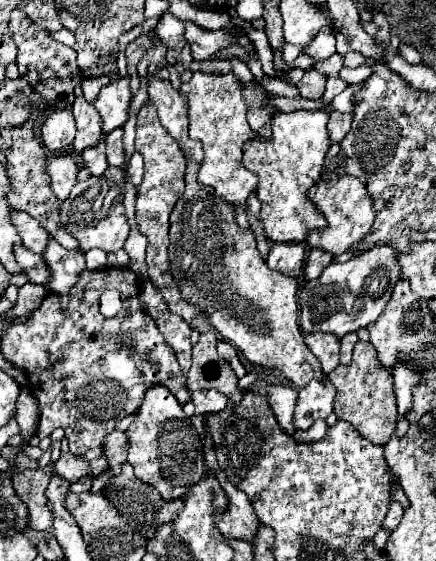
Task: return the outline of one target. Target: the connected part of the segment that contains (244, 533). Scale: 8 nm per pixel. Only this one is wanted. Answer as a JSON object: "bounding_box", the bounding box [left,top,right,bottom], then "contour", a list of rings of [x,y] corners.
{"bounding_box":[216,491,260,543],"contour":[[[226,491],[226,495],[230,499],[230,507],[216,521],[220,533],[226,539],[242,539],[252,543],[252,535],[256,535],[256,523],[260,521],[256,519],[248,497],[242,491]]]}

